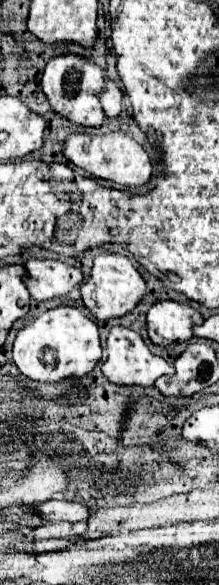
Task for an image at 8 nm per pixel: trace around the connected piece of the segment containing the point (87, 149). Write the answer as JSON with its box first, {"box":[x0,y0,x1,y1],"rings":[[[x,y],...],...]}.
{"box":[64,133,152,187],"rings":[[[72,133],[66,141],[64,157],[92,177],[114,181],[124,187],[142,187],[152,177],[152,165],[146,151],[126,133],[108,133],[108,135]]]}

